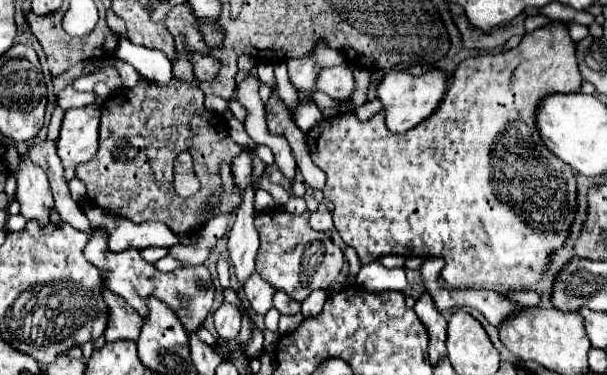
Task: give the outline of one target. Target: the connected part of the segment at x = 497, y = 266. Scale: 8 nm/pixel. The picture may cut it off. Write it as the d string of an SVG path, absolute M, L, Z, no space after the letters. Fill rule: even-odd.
M553 22L549 26L543 26L535 32L531 32L523 42L519 42L517 48L507 50L507 52L499 52L499 54L485 54L485 56L475 56L475 58L467 58L459 64L459 68L453 72L453 78L449 82L449 90L439 106L439 110L425 122L421 122L417 128L405 132L405 134L393 134L387 126L385 126L385 114L377 112L373 114L369 120L359 120L355 116L355 112L345 112L345 114L337 114L333 118L327 118L323 122L319 122L317 126L313 126L313 130L307 132L307 146L309 146L309 154L315 166L319 166L325 176L327 176L327 184L323 188L323 196L333 204L333 222L335 228L339 232L339 236L343 238L343 242L347 246L353 246L361 258L361 264L367 264L383 254L399 254L399 256L421 256L421 258L429 258L429 256L437 256L445 260L443 266L443 280L451 286L451 288L499 288L499 290L527 290L533 284L537 284L541 280L541 276L545 274L545 266L549 262L549 256L555 254L559 248L563 248L569 232L571 232L571 224L575 220L577 214L577 182L575 182L575 172L571 170L569 164L561 162L555 154L551 154L545 146L545 142L541 142L541 136L537 132L537 108L539 102L543 98L547 98L549 94L573 94L579 92L583 84L583 78L579 74L579 66L577 66L577 56L575 56L575 42L571 40L567 26L561 22ZM537 40L551 40L545 42L549 44L547 52L543 58L541 56L541 48L537 48L533 42Z

